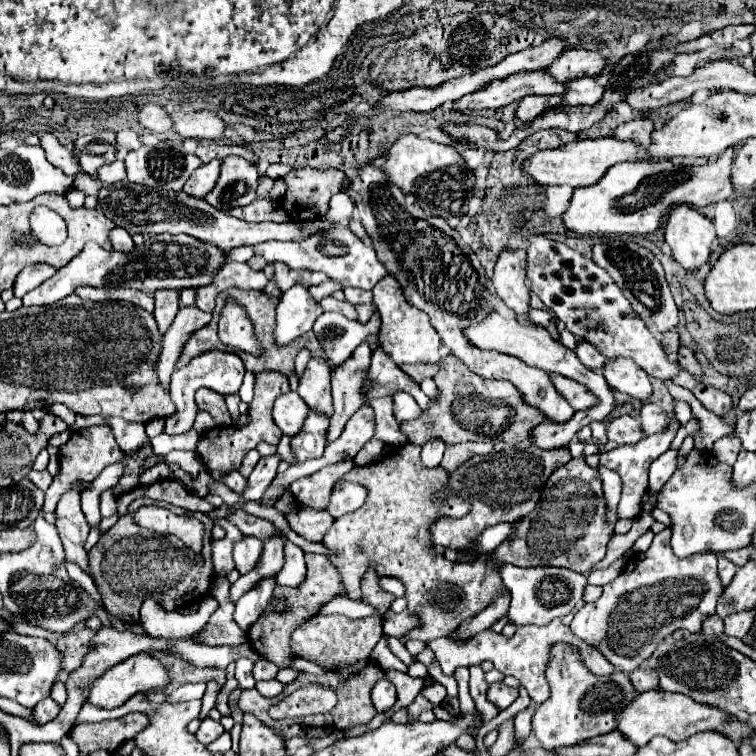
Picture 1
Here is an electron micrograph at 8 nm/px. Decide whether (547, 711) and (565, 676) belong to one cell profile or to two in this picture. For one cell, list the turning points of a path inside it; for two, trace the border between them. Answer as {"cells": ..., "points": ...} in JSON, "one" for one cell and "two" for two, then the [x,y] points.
{"cells":"one","points":[[562,695]]}

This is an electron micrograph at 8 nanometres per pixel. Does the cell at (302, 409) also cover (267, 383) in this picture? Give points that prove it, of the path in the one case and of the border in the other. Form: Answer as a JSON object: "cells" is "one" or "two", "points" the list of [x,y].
{"cells":"two","points":[[283,434],[280,428],[276,426],[272,412],[276,398],[289,392],[291,389]]}

